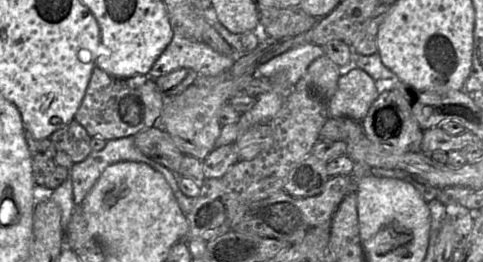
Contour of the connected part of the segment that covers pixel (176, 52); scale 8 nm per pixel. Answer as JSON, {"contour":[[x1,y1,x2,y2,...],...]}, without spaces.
{"contour":[[173,27,172,41,154,63,148,77,155,80,181,68,193,69,199,76,215,76,229,69,237,59,238,52,235,51,233,60]]}

